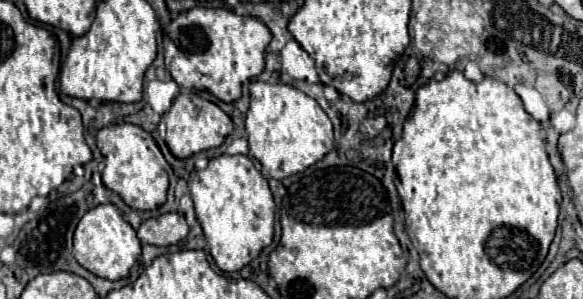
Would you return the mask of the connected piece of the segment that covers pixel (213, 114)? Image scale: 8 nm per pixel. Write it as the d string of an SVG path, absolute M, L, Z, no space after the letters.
M182 92L172 102L172 108L164 114L166 120L166 144L176 158L188 158L196 152L218 148L224 138L234 130L234 124L226 112L222 112L214 102L200 98L196 92Z

